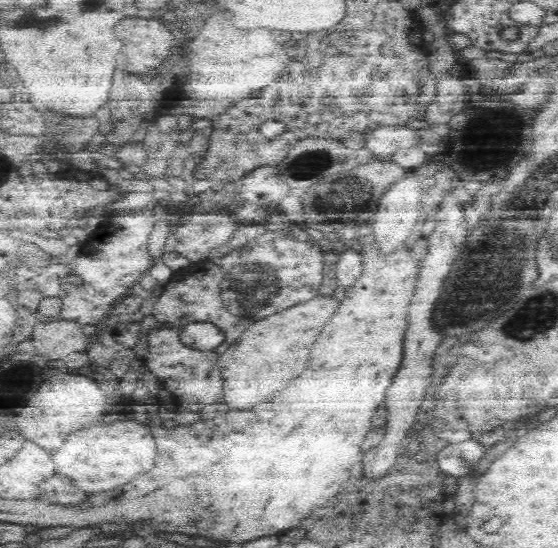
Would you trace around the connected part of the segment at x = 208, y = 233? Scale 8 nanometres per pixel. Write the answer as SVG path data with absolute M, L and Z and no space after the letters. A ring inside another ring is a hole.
M198 210L176 228L175 252L196 263L206 258L211 248L227 242L233 230L235 224L225 214Z

